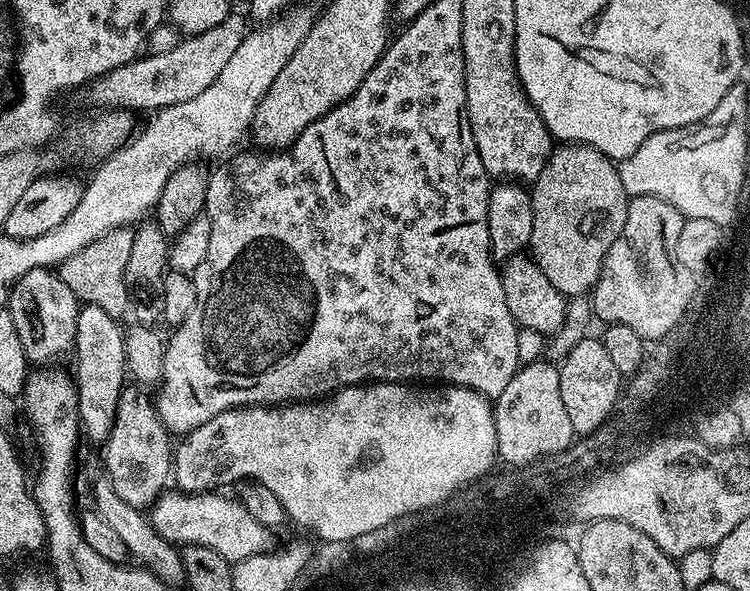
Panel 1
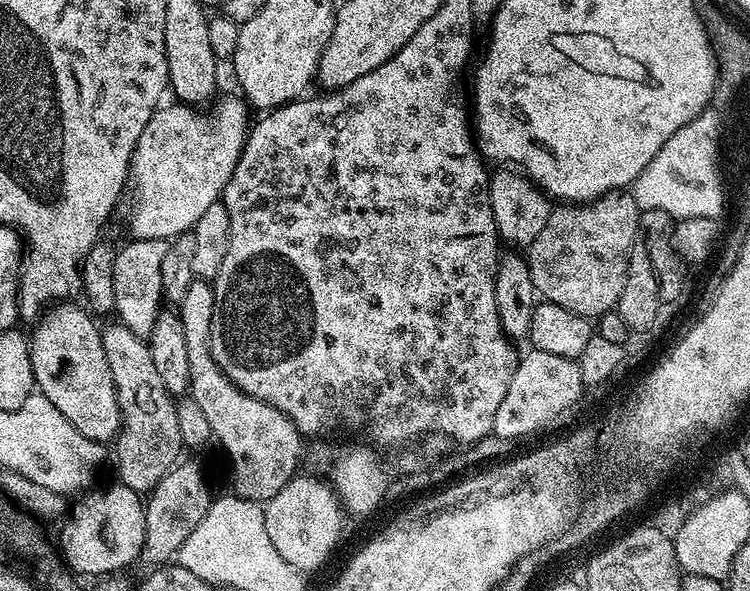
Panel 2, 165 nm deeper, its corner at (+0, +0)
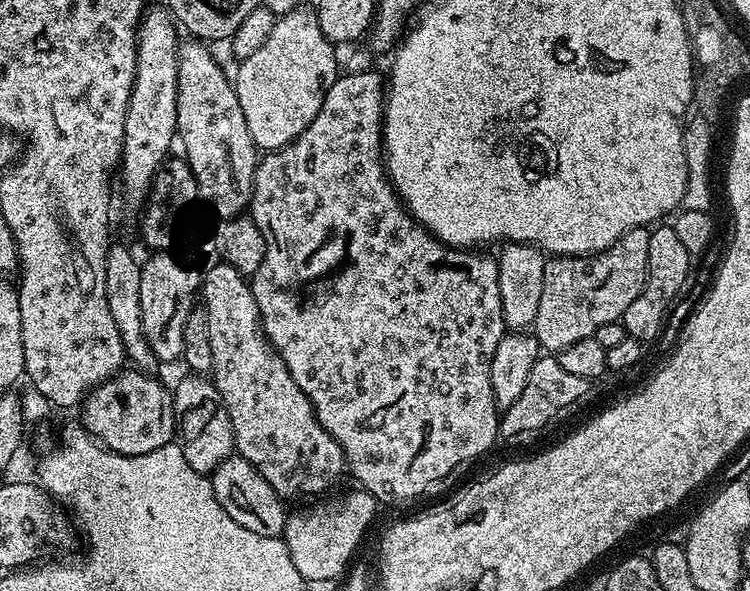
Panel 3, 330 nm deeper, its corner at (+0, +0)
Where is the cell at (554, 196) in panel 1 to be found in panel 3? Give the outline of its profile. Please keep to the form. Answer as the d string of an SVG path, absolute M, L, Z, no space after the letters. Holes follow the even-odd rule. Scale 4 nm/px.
M647 227L630 230L621 240L592 256L552 256L546 263L546 278L542 278L542 298L534 335L541 349L548 354L559 354L566 346L595 337L598 326L606 322L623 321L630 302L642 294L650 270L650 232Z

